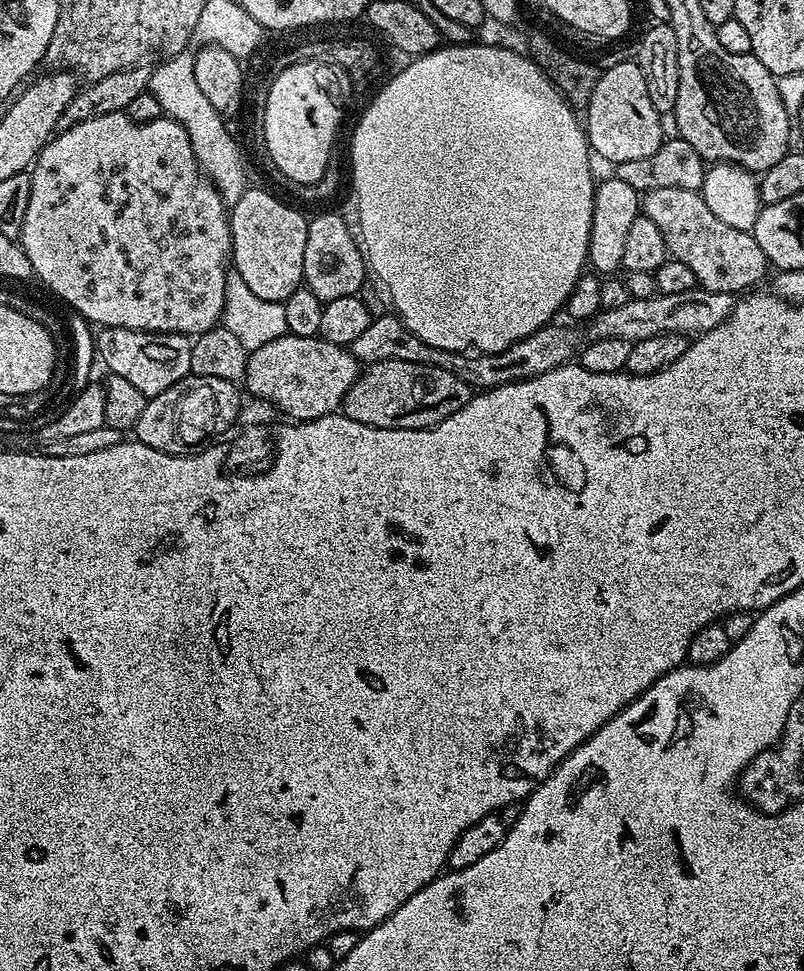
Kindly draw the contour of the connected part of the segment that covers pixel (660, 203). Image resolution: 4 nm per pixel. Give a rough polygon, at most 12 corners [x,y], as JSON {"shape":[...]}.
{"shape":[[700,192],[642,196],[669,257],[703,291],[740,294],[768,259]]}

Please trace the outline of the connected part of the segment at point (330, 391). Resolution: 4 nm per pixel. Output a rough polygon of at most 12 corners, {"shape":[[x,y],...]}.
{"shape":[[289,334],[248,353],[243,387],[293,421],[333,415],[362,365]]}

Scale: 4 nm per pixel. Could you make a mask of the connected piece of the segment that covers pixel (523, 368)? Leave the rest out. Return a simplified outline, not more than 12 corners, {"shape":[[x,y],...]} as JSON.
{"shape":[[545,324],[501,352],[440,350],[428,364],[474,390],[571,364],[582,339]]}

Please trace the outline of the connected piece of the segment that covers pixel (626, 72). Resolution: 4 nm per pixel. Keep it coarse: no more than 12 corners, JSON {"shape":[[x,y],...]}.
{"shape":[[635,59],[601,71],[586,109],[593,153],[647,158],[666,133]]}

